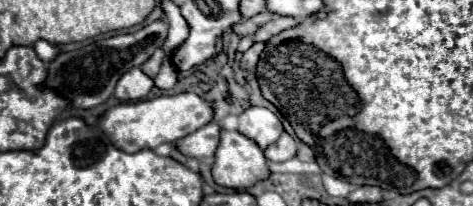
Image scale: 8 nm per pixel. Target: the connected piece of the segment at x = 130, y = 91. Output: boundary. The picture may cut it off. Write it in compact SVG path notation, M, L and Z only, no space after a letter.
M133 67L131 71L127 71L117 87L115 87L115 97L121 101L139 101L143 97L147 97L147 93L153 87L153 79L149 75L145 75L139 67Z

